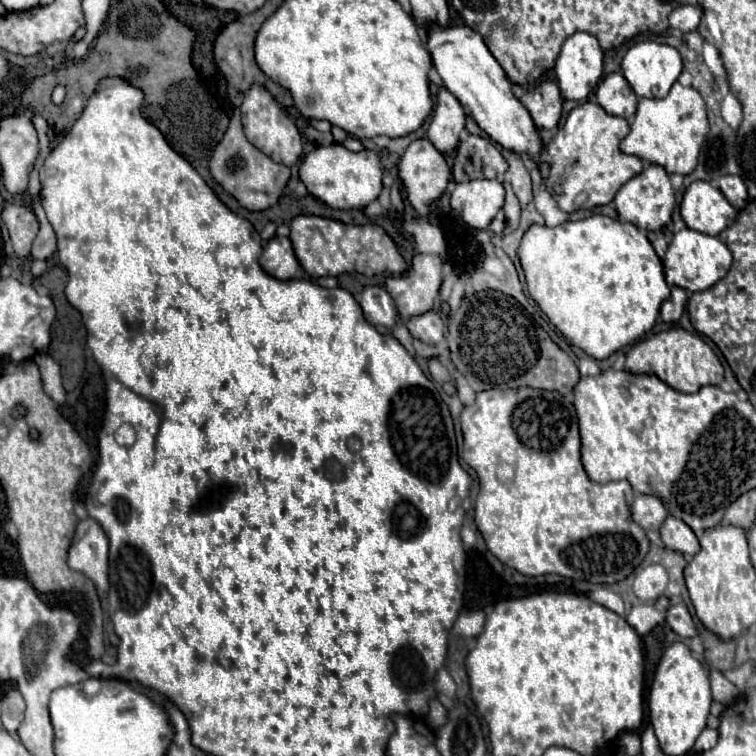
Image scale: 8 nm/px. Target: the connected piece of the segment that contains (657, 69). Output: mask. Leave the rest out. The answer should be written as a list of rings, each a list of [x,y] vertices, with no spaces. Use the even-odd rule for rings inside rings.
[[[639,42],[629,48],[621,62],[623,76],[635,90],[639,98],[663,98],[671,90],[671,86],[677,82],[681,70],[683,70],[683,60],[681,54],[669,46],[669,44],[657,44],[657,42]]]

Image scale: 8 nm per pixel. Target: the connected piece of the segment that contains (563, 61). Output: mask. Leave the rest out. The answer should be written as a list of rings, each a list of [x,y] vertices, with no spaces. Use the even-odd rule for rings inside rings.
[[[575,32],[561,48],[555,62],[557,84],[567,100],[585,100],[603,76],[603,50],[595,36]]]

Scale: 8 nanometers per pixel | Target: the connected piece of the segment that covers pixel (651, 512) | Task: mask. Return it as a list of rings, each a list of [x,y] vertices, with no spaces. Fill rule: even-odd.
[[[639,494],[631,506],[631,514],[633,520],[645,528],[645,530],[657,530],[663,520],[667,518],[667,508],[663,506],[663,502],[657,496],[649,496],[649,494]]]

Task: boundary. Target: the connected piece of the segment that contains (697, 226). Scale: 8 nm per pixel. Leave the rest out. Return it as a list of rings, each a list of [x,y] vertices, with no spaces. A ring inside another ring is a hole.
[[[697,180],[683,194],[681,218],[691,230],[719,236],[735,222],[737,210],[727,202],[721,190],[705,180]]]

